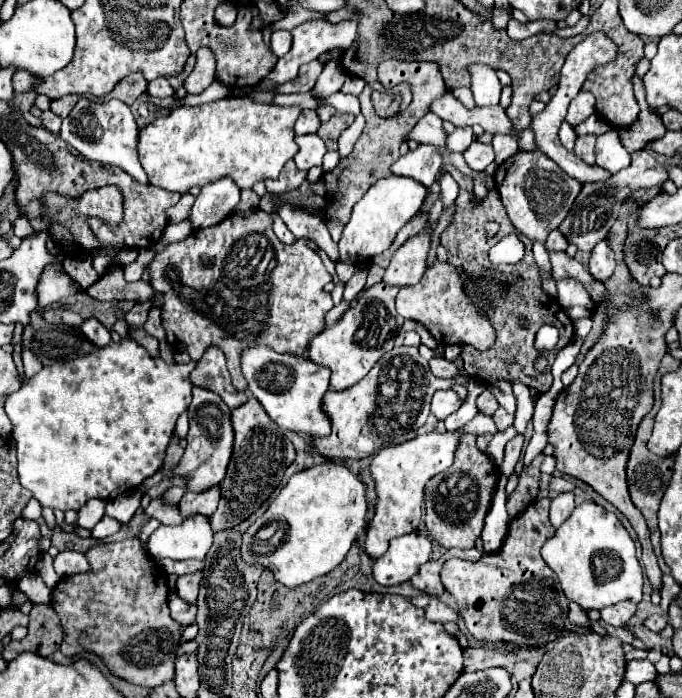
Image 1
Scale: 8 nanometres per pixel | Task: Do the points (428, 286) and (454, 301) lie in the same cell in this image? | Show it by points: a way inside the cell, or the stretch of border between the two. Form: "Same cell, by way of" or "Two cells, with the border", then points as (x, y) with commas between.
Same cell, by way of (453, 300)

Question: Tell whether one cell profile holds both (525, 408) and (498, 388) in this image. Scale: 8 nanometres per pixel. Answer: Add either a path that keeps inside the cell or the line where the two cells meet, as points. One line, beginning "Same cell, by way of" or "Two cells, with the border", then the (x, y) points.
Two cells, with the border (512, 384), (513, 395), (516, 399), (515, 416)

